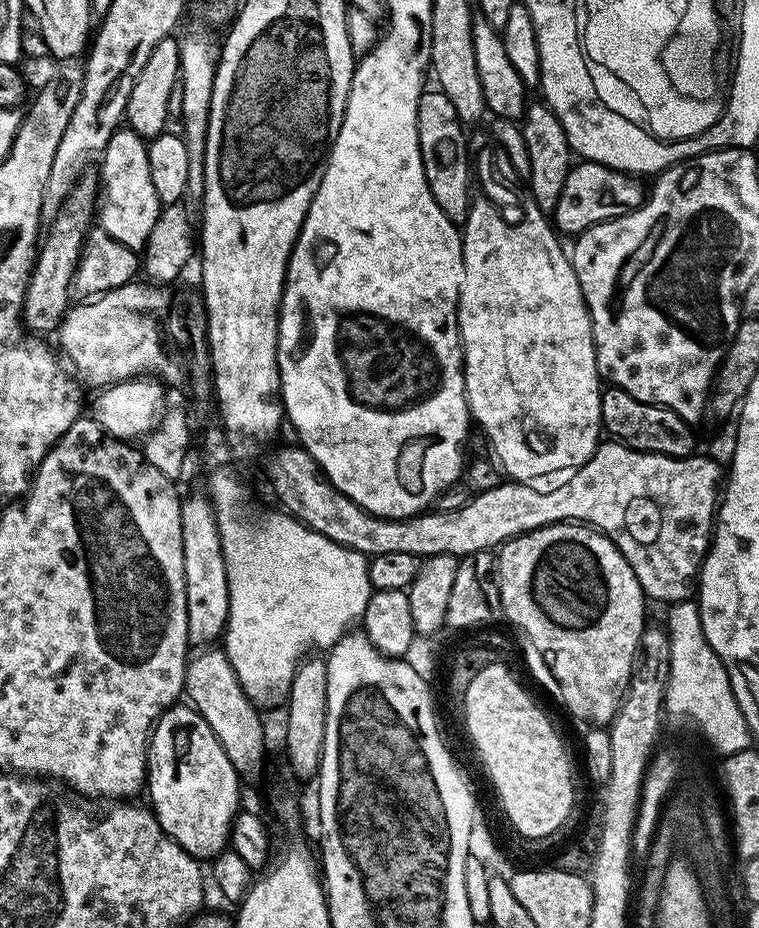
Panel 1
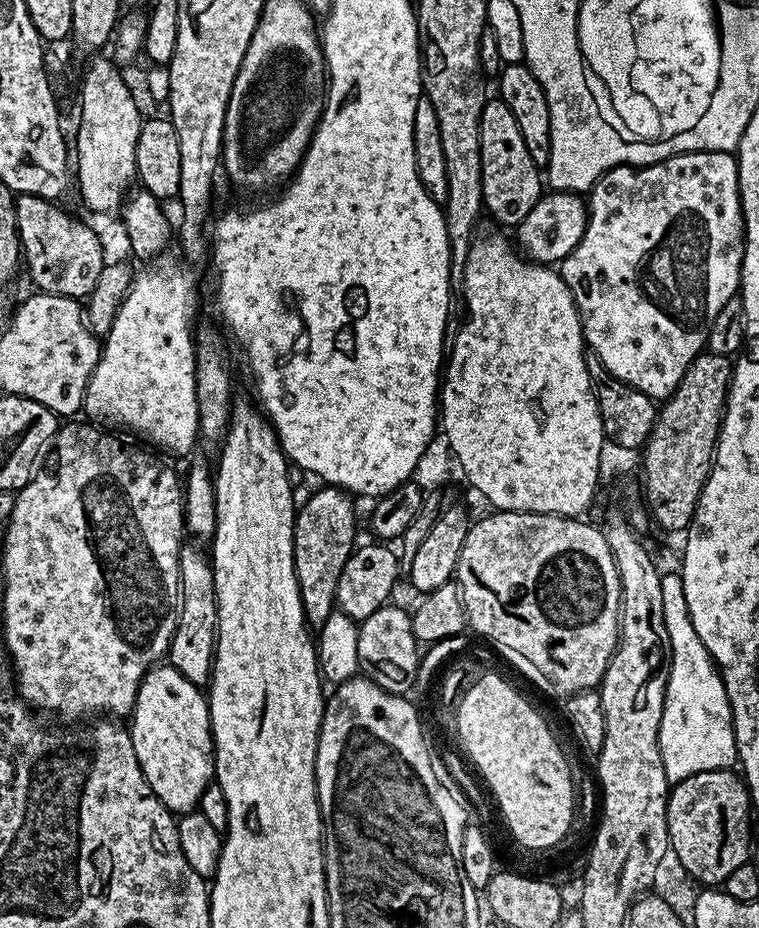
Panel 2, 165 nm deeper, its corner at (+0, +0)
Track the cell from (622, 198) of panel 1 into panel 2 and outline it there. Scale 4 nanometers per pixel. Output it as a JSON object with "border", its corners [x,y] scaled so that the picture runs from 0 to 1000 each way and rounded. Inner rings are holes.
{"border":[[[722,205],[713,210],[710,218],[704,222],[704,226],[698,226],[698,231],[693,231],[693,235],[688,235],[688,239],[679,242],[677,250],[680,250],[680,254],[677,253],[677,259],[684,270],[701,283],[733,287],[754,273],[756,265],[762,265],[762,261],[767,261],[767,252],[773,242],[775,222],[768,210],[758,207]]]}

